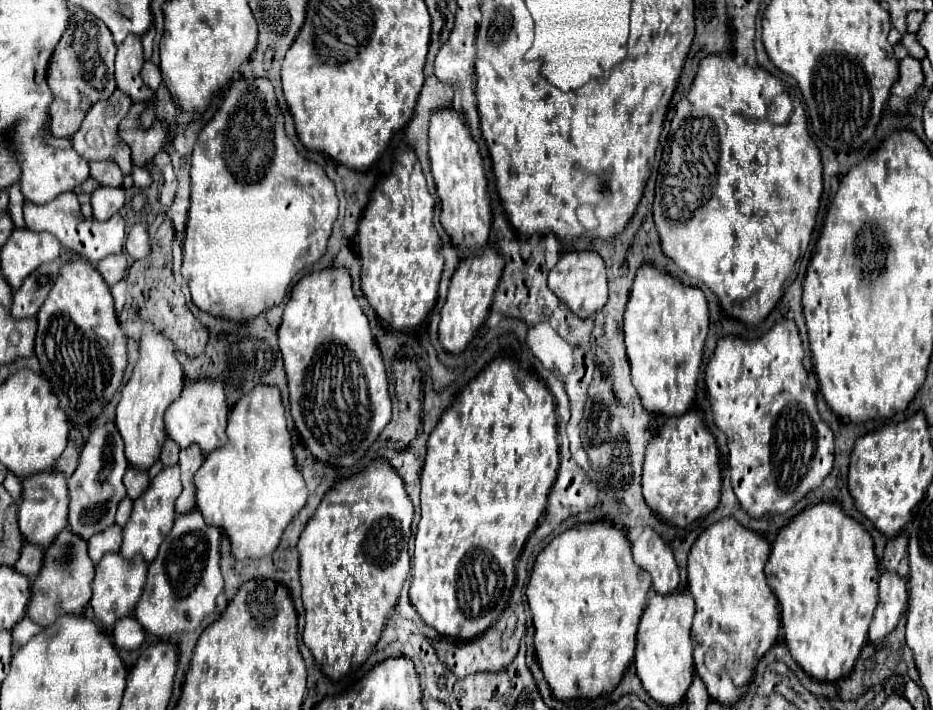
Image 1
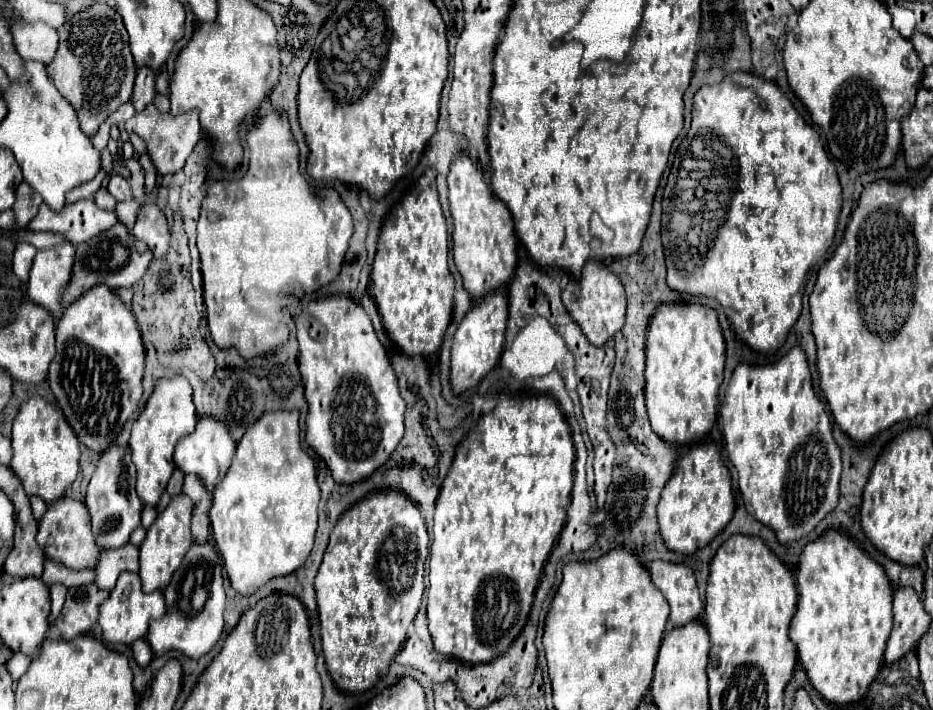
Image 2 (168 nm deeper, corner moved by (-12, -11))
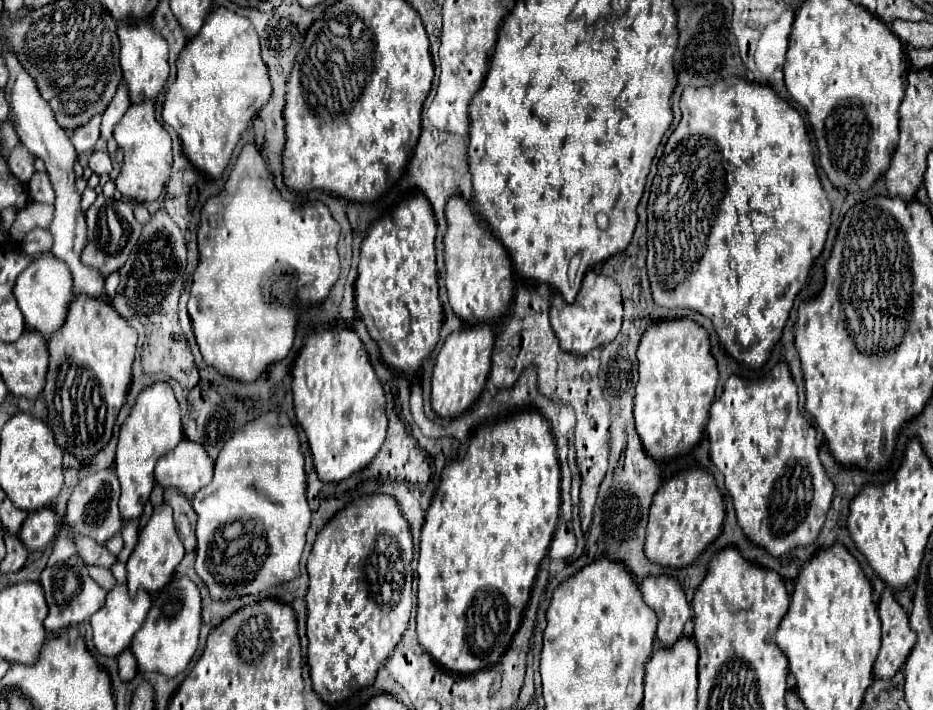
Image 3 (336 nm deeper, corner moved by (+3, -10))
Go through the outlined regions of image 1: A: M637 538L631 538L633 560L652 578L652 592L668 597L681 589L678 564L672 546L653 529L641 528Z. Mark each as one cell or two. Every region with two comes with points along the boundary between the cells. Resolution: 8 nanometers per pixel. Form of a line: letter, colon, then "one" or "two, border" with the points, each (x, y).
A: one

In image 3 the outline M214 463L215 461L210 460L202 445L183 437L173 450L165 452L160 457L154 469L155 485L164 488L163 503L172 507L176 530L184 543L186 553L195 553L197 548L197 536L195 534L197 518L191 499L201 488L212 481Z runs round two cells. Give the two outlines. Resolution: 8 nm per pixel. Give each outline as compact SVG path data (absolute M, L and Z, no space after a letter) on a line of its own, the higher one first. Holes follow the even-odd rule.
M182 438L170 452L165 452L154 469L155 485L175 489L192 499L213 478L215 461L198 442Z
M166 489L163 494L163 503L172 507L176 530L184 543L186 553L195 553L197 548L197 536L195 534L197 518L191 499L184 497L175 489Z

